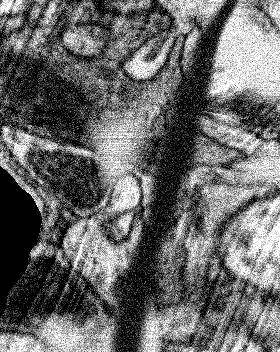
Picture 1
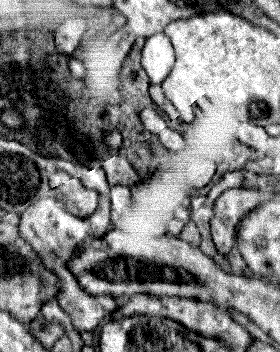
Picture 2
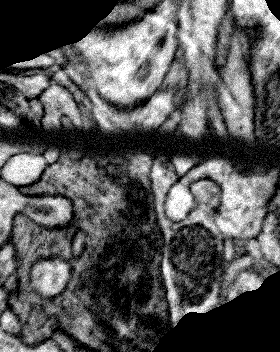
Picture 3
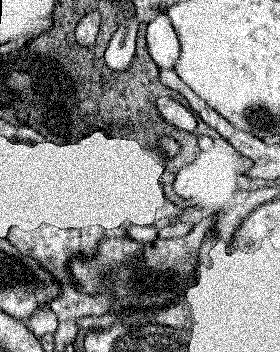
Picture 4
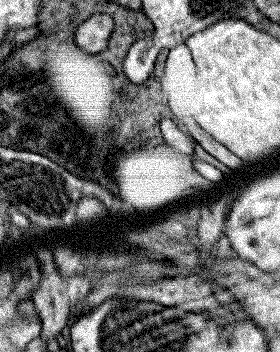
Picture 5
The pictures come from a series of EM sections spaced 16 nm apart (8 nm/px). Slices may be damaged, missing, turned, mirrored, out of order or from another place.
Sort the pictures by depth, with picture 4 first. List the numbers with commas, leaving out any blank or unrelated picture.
4, 1, 5, 3, 2

